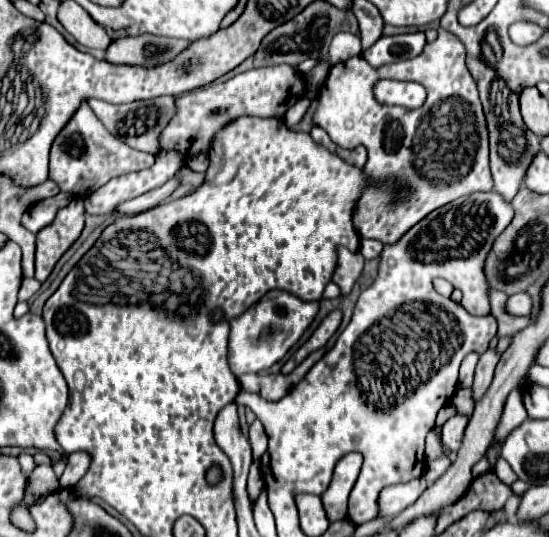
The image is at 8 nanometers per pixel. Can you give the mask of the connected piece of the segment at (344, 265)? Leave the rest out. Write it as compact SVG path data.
M338 247L338 261L332 275L332 281L340 287L342 295L348 295L356 283L356 279L362 273L364 257L362 253L350 253L346 247Z

